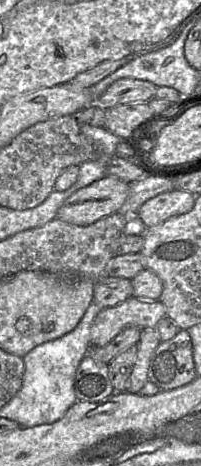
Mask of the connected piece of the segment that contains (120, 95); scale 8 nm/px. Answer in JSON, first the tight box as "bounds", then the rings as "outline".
{"bounds":[96,78,157,108],"outline":[[[121,78],[114,81],[96,103],[104,108],[110,108],[118,104],[148,102],[156,97],[157,85],[150,81],[136,78]]]}

